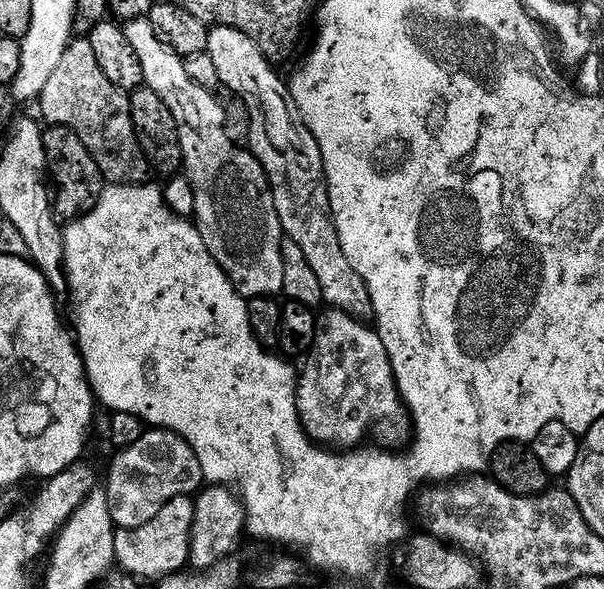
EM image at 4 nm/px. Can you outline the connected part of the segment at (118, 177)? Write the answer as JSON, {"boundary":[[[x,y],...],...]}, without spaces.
{"boundary":[[[79,36],[72,41],[65,56],[61,56],[57,68],[53,68],[53,74],[49,76],[37,99],[39,110],[43,113],[42,121],[72,130],[83,141],[85,148],[89,148],[102,177],[108,183],[117,186],[129,186],[129,180],[141,180],[146,183],[148,178],[139,176],[145,175],[145,161],[143,172],[139,172],[135,160],[123,160],[123,142],[117,142],[117,136],[121,140],[123,114],[117,114],[117,118],[109,118],[115,114],[115,108],[117,112],[123,110],[123,101],[129,96],[121,96],[121,93],[117,96],[113,88],[109,88],[113,80],[105,80],[107,73],[102,68],[97,68],[98,62],[90,37]]]}

